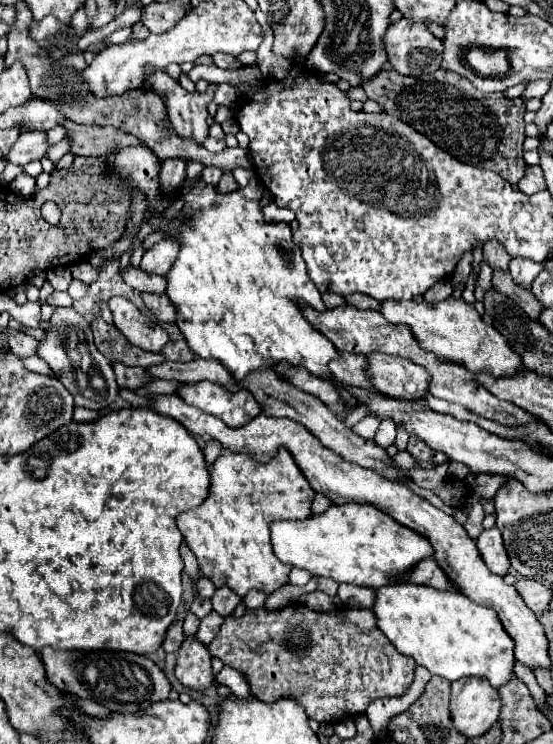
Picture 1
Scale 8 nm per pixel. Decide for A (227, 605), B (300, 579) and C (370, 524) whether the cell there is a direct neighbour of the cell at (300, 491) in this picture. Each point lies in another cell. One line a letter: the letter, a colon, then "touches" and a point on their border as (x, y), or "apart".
A: touches (231, 590)
B: touches (287, 575)
C: touches (270, 537)

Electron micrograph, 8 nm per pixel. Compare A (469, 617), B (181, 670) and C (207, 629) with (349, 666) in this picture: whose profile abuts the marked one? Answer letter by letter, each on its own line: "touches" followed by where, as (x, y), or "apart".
A: touches (390, 640)
B: touches (208, 651)
C: touches (217, 633)

